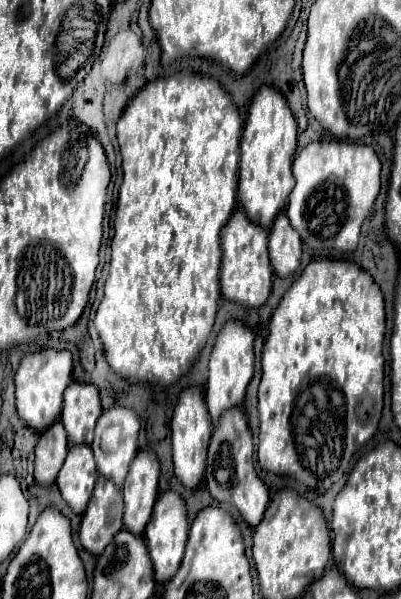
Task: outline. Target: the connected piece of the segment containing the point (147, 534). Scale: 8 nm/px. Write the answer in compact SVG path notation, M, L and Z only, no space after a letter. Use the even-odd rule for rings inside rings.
M164 491L158 495L150 523L146 525L144 531L144 539L150 551L150 559L154 565L154 573L156 573L156 581L164 583L172 577L172 573L176 573L176 569L180 567L180 561L184 557L184 547L188 541L188 529L190 529L190 521L188 521L188 511L186 511L186 503L184 499L176 493L176 491Z

